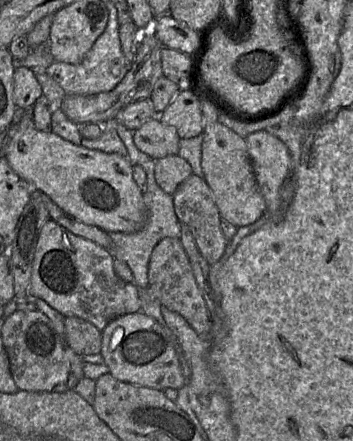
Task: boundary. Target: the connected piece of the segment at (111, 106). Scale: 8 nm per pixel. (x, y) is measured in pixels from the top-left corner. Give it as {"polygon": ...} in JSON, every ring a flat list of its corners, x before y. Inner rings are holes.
{"polygon":[[145,30,145,34,141,35,138,41,135,57,129,70,114,89,93,95,66,94,60,109,69,120,78,125,115,122,118,113,127,105,150,99,155,83,164,76,161,65,162,48,162,44,153,33]]}

